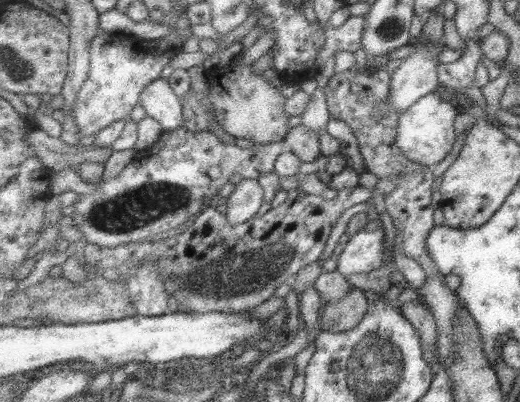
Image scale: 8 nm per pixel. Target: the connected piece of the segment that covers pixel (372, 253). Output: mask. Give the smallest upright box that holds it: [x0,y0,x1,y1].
[336,219,385,278]

